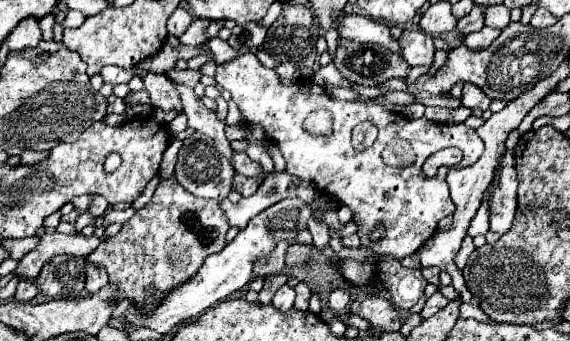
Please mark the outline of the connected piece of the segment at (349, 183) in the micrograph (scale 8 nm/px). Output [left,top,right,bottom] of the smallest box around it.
[214,52,484,286]

